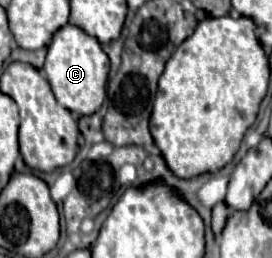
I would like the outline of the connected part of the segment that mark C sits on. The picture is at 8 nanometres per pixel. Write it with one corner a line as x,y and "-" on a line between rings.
65,24
53,36
53,42
47,50
43,72
53,88
55,100
77,114
93,114
101,108
105,100
105,84
109,74
109,58
103,52
97,38
91,38
75,24

